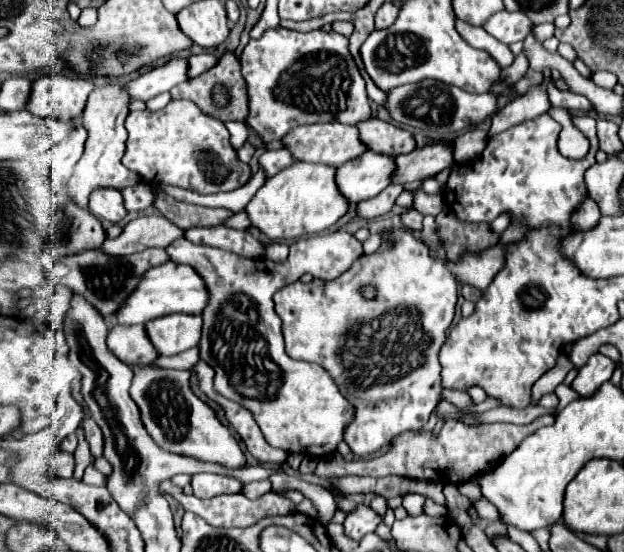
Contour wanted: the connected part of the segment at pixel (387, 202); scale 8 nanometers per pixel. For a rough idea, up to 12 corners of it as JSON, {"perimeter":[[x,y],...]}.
{"perimeter":[[388,185],[380,195],[358,203],[356,215],[374,219],[394,207],[402,185]]}

